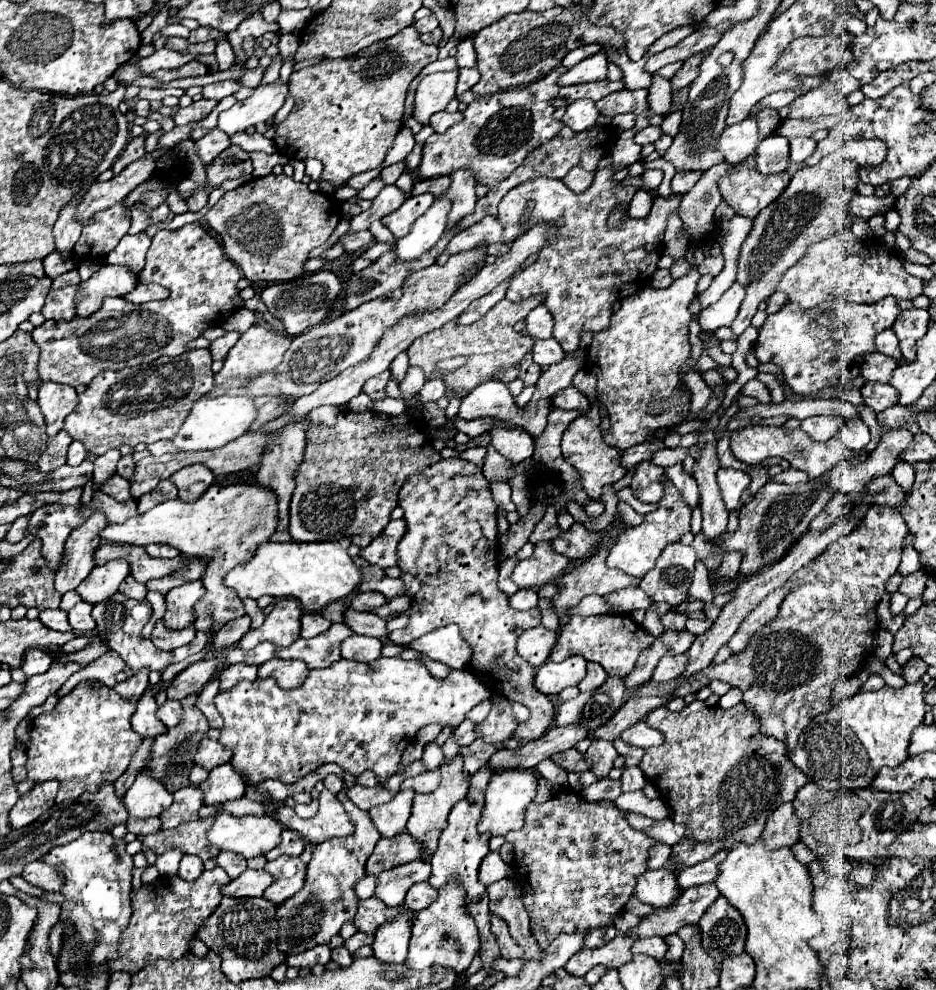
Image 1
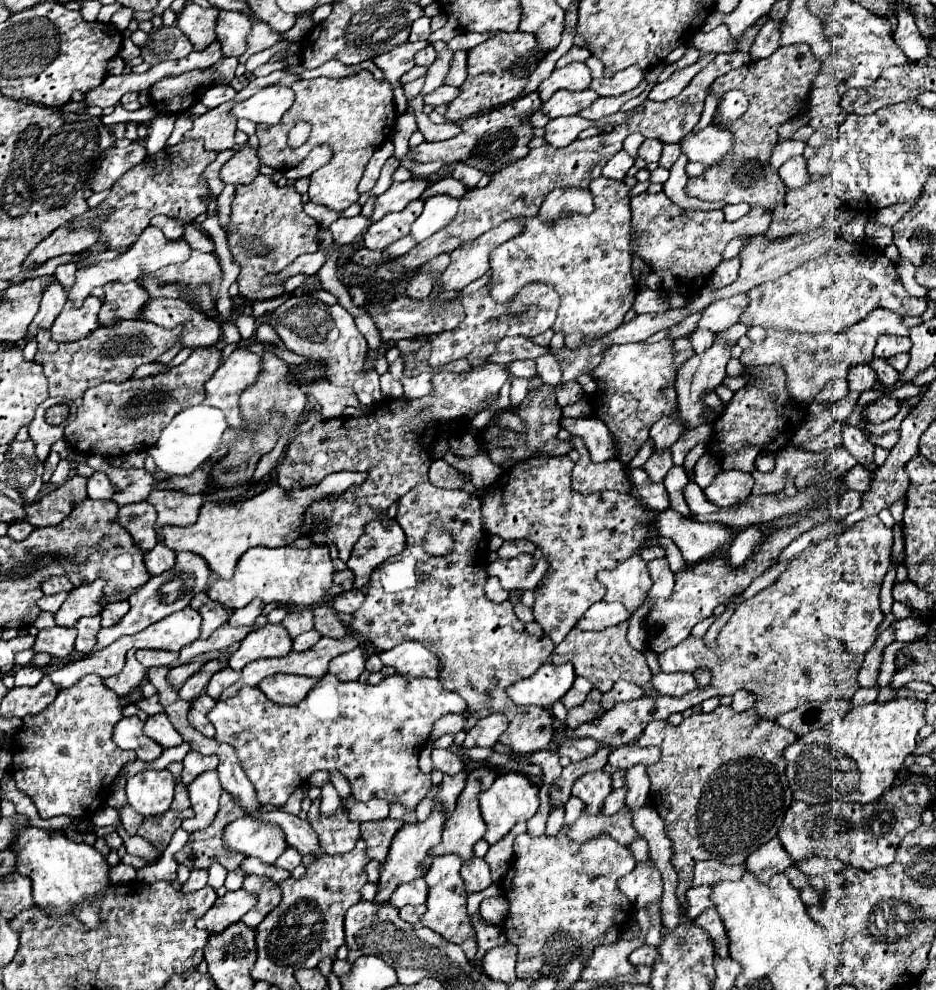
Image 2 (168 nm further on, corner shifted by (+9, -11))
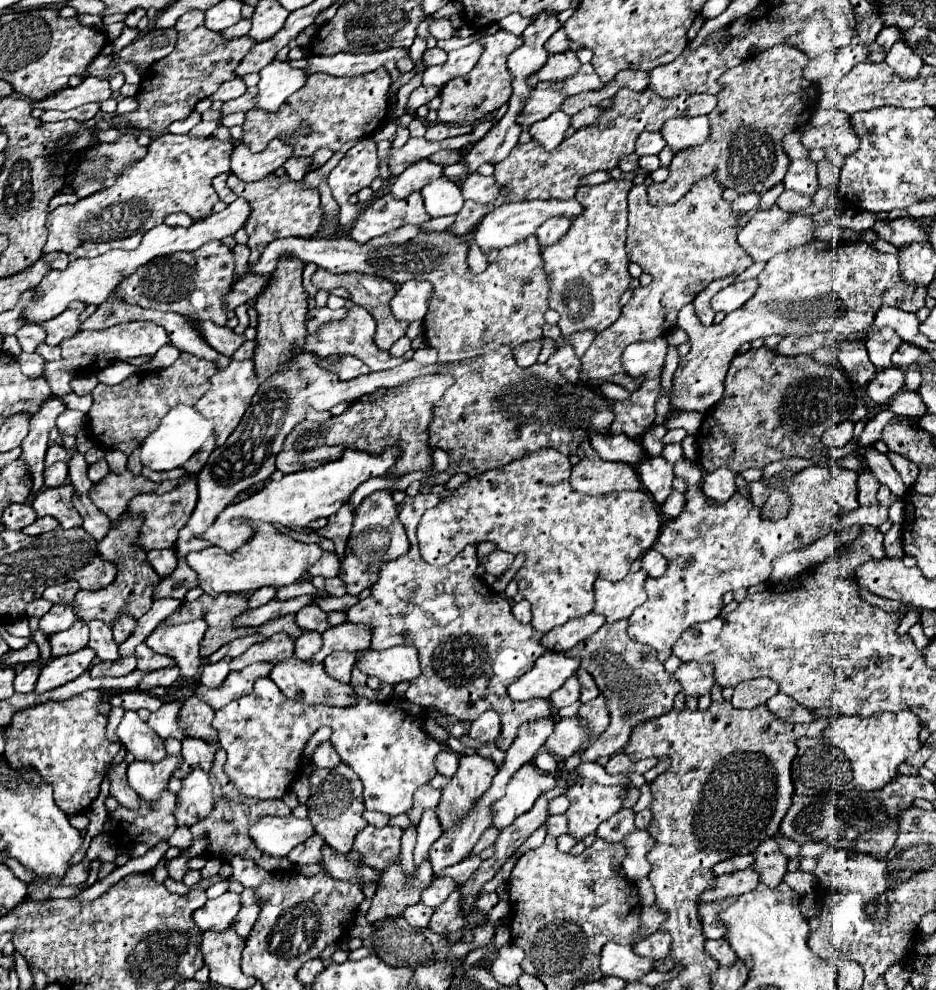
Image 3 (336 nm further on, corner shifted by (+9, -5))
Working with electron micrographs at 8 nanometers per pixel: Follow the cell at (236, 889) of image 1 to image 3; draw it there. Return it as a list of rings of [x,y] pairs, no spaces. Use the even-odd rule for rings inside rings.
[[[226,891],[218,899],[210,899],[210,901],[206,901],[204,907],[196,909],[194,911],[194,923],[202,931],[224,931],[232,925],[240,907],[242,907],[240,895]]]

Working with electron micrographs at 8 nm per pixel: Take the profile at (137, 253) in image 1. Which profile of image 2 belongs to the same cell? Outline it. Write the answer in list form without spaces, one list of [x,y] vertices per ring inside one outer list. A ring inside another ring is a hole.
[[[108,283],[104,287],[106,301],[98,315],[100,327],[112,327],[124,319],[142,319],[144,307],[150,303],[150,295],[134,283]]]

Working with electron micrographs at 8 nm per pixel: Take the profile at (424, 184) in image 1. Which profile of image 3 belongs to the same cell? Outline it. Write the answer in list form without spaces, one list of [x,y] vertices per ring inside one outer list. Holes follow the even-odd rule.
[[[480,173],[466,175],[460,183],[464,199],[472,199],[478,203],[488,203],[498,197],[498,185],[494,183],[494,177],[484,177]]]

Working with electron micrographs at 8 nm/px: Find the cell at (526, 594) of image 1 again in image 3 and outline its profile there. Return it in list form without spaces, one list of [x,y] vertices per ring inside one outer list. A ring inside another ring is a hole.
[[[520,601],[520,603],[514,603],[512,605],[512,613],[518,621],[522,623],[530,623],[530,605],[526,601]]]

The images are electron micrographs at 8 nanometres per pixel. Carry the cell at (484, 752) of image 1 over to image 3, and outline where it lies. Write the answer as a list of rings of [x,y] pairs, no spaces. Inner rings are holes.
[[[436,807],[424,811],[420,823],[418,823],[418,841],[414,847],[414,863],[418,865],[420,861],[428,859],[428,849],[430,845],[442,835],[442,829],[438,825],[438,815],[436,815]]]

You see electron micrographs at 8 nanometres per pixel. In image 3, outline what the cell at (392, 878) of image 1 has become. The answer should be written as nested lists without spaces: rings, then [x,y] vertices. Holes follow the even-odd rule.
[[[434,877],[432,883],[422,889],[422,895],[420,895],[420,901],[424,905],[430,905],[430,907],[436,907],[440,905],[442,901],[448,899],[448,895],[456,889],[456,881],[450,879],[450,877]]]

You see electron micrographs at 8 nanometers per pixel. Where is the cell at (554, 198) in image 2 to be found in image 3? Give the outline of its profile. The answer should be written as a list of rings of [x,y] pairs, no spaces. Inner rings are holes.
[[[552,217],[552,219],[544,221],[538,227],[538,231],[536,231],[538,243],[540,245],[550,245],[550,243],[558,241],[566,233],[566,229],[570,227],[570,223],[572,223],[572,219],[568,219],[568,217]]]

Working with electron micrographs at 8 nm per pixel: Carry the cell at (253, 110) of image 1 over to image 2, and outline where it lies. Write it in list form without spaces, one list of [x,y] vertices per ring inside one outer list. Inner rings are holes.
[[[270,85],[250,99],[236,103],[232,109],[232,115],[238,119],[248,119],[252,123],[264,123],[264,125],[276,125],[282,115],[290,109],[294,103],[294,91],[290,87]]]

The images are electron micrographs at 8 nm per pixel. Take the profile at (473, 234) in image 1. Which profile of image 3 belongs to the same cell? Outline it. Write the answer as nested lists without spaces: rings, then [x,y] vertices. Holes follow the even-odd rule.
[[[410,279],[400,285],[400,291],[390,301],[390,307],[398,319],[420,321],[426,315],[430,297],[432,297],[432,285],[428,281]]]

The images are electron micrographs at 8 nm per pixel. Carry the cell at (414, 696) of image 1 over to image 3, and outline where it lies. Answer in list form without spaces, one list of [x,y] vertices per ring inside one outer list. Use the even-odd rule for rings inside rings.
[[[262,677],[254,683],[252,693],[230,701],[230,705],[216,711],[212,719],[212,727],[218,731],[218,741],[222,749],[228,755],[226,761],[226,773],[238,787],[238,791],[246,797],[256,799],[272,799],[282,797],[288,793],[294,779],[300,775],[302,769],[302,751],[306,747],[306,741],[320,729],[330,727],[330,743],[338,751],[340,759],[350,765],[356,775],[362,779],[364,785],[364,805],[372,811],[382,811],[386,815],[400,815],[408,813],[410,805],[414,803],[414,793],[430,783],[430,779],[436,775],[434,759],[440,753],[442,745],[436,743],[426,731],[424,731],[424,717],[426,709],[418,703],[412,703],[408,699],[402,699],[402,709],[394,709],[390,701],[370,701],[364,695],[356,695],[356,703],[348,707],[334,707],[334,705],[306,705],[298,703],[294,699],[288,699],[280,693],[280,689],[270,681],[268,677]]]

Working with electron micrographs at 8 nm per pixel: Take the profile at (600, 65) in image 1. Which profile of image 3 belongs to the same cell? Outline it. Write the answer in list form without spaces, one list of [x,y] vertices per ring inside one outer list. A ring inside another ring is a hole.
[[[566,51],[560,55],[550,55],[546,65],[530,79],[530,83],[538,83],[538,81],[564,81],[572,75],[576,75],[580,71],[580,61],[576,57],[574,51]]]

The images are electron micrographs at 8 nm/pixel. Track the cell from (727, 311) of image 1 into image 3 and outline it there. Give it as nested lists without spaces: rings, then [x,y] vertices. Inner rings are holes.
[[[748,279],[742,283],[732,283],[728,287],[724,287],[722,291],[718,291],[710,305],[714,311],[722,311],[722,313],[730,313],[738,307],[742,307],[758,289],[758,279]]]

